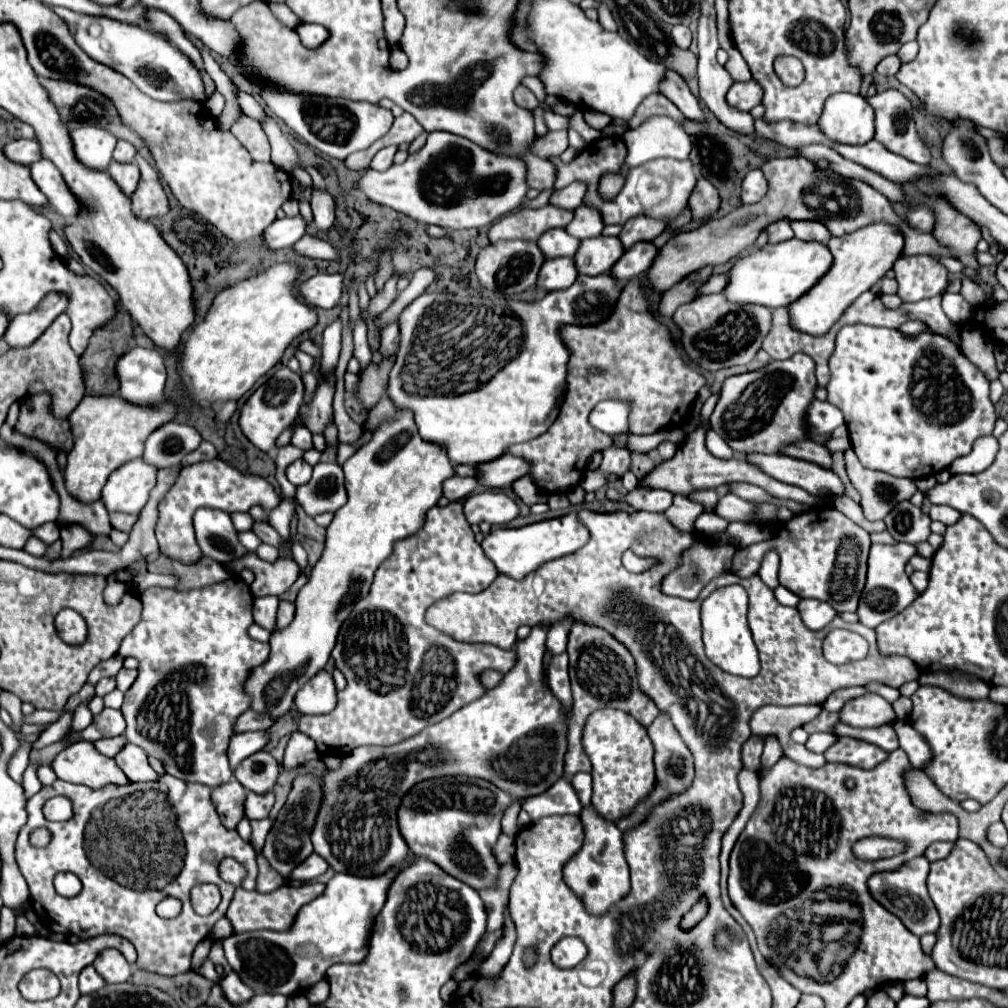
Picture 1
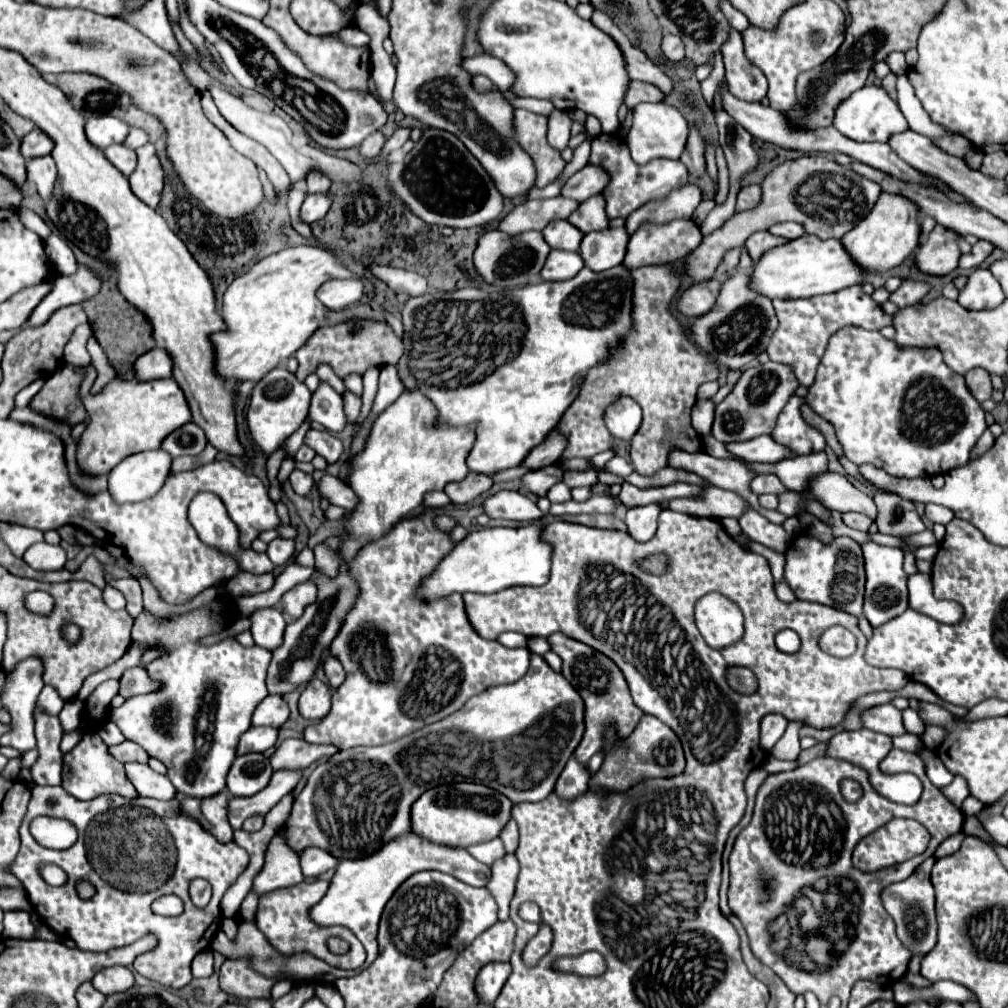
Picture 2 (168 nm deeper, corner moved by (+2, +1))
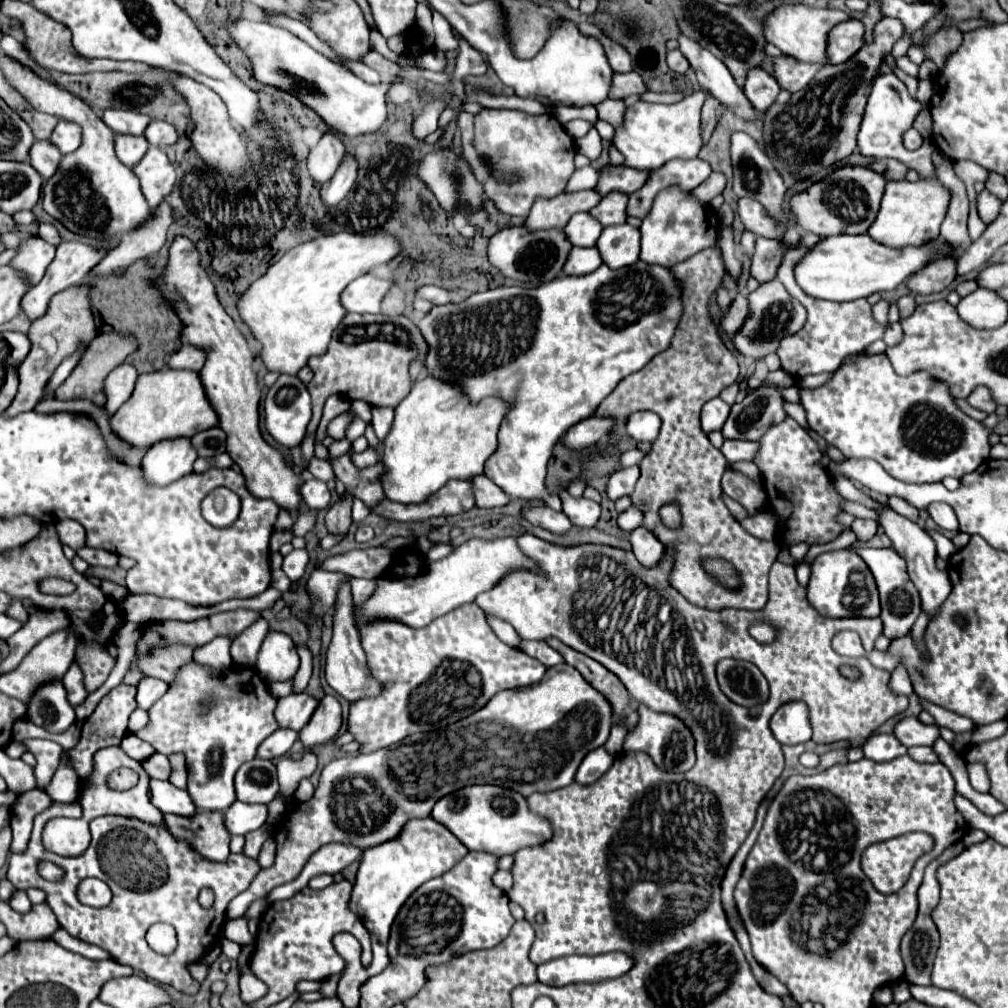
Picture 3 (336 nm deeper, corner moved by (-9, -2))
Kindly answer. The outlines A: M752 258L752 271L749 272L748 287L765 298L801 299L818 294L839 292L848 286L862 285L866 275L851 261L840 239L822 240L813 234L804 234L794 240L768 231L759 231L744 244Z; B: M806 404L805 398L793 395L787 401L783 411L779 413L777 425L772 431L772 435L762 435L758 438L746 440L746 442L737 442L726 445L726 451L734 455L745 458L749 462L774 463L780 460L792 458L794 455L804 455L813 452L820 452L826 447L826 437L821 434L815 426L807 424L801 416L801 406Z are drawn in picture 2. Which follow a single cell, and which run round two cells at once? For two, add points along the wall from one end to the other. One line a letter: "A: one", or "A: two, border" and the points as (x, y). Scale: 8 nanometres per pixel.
A: two, border (787, 241), (770, 247), (754, 263)
B: two, border (772, 435), (780, 443), (785, 443), (794, 454)

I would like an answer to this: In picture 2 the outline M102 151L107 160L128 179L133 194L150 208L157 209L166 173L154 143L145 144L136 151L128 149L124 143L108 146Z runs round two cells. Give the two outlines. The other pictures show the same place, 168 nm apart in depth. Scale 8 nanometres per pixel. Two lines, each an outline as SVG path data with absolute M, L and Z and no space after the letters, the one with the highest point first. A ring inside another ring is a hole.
M124 143L119 145L108 146L102 150L107 160L123 174L127 179L135 170L138 162L136 151L128 149Z
M148 143L136 150L138 162L128 182L133 194L150 208L157 209L164 189L166 173L156 154L154 143Z

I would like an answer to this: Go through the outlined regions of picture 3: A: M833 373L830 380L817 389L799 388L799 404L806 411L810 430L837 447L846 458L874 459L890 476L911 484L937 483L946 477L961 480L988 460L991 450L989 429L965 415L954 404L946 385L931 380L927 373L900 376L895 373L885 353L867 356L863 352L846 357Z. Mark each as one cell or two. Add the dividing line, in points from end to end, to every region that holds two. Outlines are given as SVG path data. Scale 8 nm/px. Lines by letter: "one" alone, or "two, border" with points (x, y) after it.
A: one

